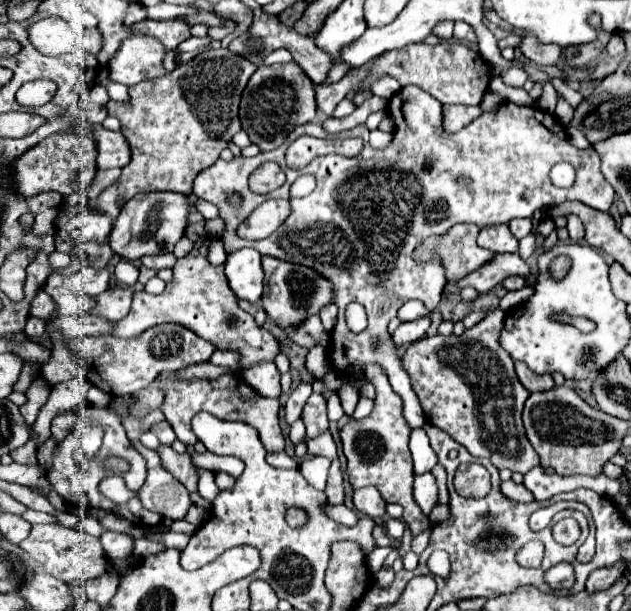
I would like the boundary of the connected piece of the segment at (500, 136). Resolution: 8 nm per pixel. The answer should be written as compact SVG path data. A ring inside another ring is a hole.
M409 85L405 89L401 89L397 95L394 95L389 101L388 106L390 116L395 120L395 141L391 143L391 147L383 149L383 151L375 151L369 147L367 143L367 127L365 125L357 125L351 131L345 133L337 133L333 137L361 137L363 139L363 151L357 157L343 157L343 155L325 155L325 157L317 157L315 161L311 161L307 167L299 169L299 171L291 171L285 165L285 149L289 147L289 143L293 139L297 139L299 135L313 135L313 137L331 137L327 135L319 123L305 123L295 127L289 137L285 139L285 143L279 149L273 149L269 153L259 153L257 157L233 157L231 161L223 161L217 159L209 169L201 171L195 177L195 185L193 185L193 193L209 203L215 203L219 207L219 217L225 221L225 231L221 235L221 241L225 245L227 253L233 253L241 247L253 247L257 249L261 255L271 255L275 259L281 261L289 261L289 263L299 263L305 265L313 271L317 271L321 277L325 277L331 287L333 287L333 303L343 311L339 313L337 325L331 331L331 349L329 349L329 359L335 371L343 371L347 375L363 375L365 367L377 363L383 369L383 373L389 377L389 383L393 387L393 391L403 399L403 417L407 421L407 425L411 429L419 429L425 425L425 415L423 409L419 405L417 395L413 393L411 385L409 385L409 375L402 367L402 360L397 355L397 347L391 339L387 325L393 317L397 317L399 307L409 301L409 299L419 299L423 301L431 311L439 305L443 287L445 287L445 269L441 265L441 261L431 259L427 261L415 261L413 259L413 251L419 243L423 243L427 237L431 235L443 235L447 233L455 223L461 221L469 221L483 227L489 225L507 225L511 219L519 219L519 217L531 217L537 209L543 207L555 207L561 205L565 201L581 201L593 209L599 211L609 211L615 191L613 187L605 181L601 169L599 169L599 157L597 153L589 147L585 151L575 149L569 139L567 133L563 129L563 125L559 123L559 119L555 115L549 115L541 109L535 107L521 107L515 103L501 103L489 111L483 111L475 121L471 121L471 125L463 127L461 131L447 135L441 131L441 103L431 97L429 93ZM263 161L275 161L281 165L283 173L287 175L287 181L281 189L267 193L267 195L253 195L253 191L247 185L247 179L251 175L251 171L255 167L259 167L259 163ZM567 161L575 167L577 171L577 179L573 183L573 187L569 189L559 189L551 183L549 179L549 171L555 163ZM301 175L315 175L317 179L317 187L313 189L311 195L303 197L303 199L295 199L289 195L289 187L291 183L301 177ZM459 175L467 175L471 177L471 185L469 187L461 187L455 179ZM229 193L239 193L243 195L243 203L239 209L233 209L227 205L225 197ZM271 197L279 197L279 199L287 199L291 203L291 213L289 217L283 221L283 225L267 239L261 241L243 241L235 235L237 225L247 219L247 215L265 199ZM357 301L367 309L367 319L369 319L369 327L363 333L353 333L349 331L347 323L345 323L345 307Z

